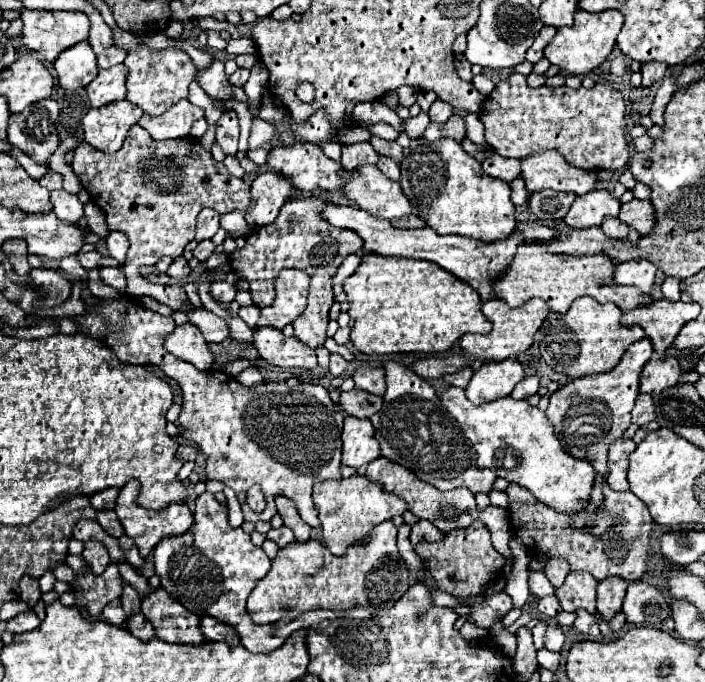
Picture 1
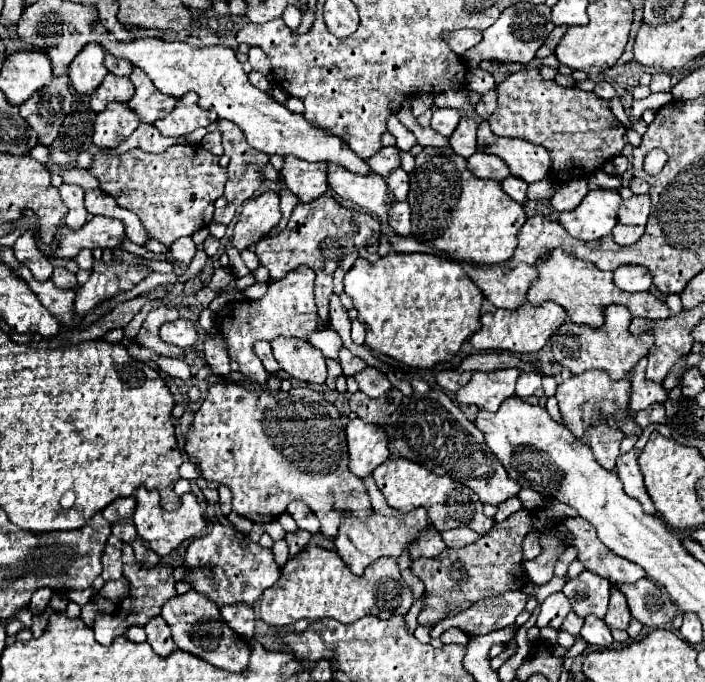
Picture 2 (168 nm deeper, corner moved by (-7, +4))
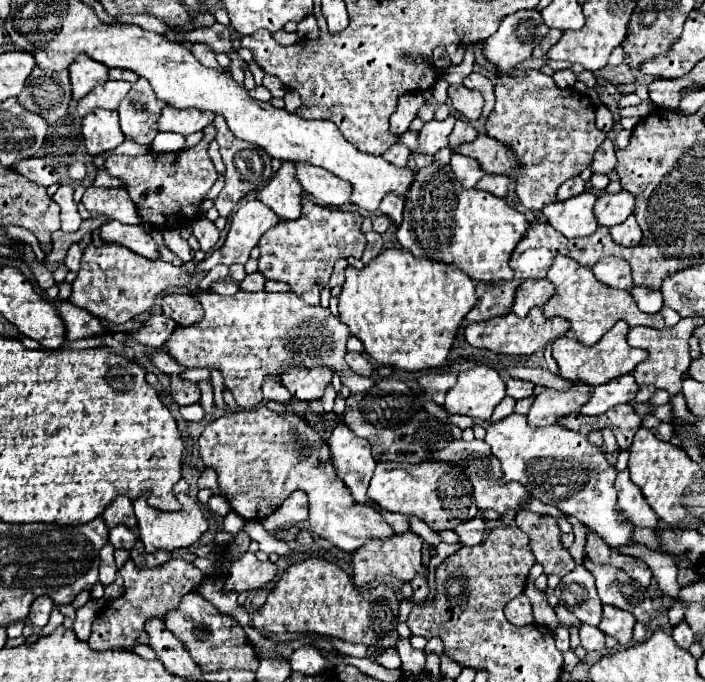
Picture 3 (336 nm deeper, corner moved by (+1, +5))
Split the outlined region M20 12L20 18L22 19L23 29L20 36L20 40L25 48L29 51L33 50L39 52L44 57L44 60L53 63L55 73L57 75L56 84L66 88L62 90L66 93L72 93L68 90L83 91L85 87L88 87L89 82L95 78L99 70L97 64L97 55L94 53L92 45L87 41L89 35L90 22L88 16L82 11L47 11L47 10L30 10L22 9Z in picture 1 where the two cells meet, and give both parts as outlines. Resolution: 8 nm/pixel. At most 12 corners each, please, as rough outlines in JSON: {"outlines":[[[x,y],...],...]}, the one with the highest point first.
{"outlines":[[[22,9],[20,40],[54,63],[87,41],[82,11]],[[88,41],[62,51],[53,65],[62,90],[83,91],[99,70]]]}

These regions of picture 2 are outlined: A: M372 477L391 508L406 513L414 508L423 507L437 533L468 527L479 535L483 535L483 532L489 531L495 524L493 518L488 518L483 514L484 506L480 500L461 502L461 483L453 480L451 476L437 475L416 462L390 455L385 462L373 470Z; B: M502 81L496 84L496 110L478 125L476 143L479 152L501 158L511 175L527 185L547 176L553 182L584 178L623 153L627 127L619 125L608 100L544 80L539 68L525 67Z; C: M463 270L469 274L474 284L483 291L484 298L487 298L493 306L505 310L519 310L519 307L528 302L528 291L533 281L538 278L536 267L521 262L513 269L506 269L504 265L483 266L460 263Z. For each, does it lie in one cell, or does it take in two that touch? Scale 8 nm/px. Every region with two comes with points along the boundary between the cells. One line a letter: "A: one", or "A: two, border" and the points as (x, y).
A: one
B: two, border (488, 120), (490, 129), (496, 135), (524, 139), (543, 147), (550, 158), (550, 175)
C: one

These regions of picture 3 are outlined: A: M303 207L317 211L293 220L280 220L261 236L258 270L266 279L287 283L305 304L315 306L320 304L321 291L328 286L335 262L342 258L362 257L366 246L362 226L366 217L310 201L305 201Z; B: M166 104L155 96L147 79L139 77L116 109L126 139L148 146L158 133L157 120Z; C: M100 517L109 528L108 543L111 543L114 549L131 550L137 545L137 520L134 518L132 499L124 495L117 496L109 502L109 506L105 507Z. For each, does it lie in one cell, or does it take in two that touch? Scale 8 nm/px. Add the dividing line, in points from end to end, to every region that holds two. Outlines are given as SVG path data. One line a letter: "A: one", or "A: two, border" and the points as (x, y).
A: one
B: one
C: two, border (109, 528), (115, 524), (125, 524), (134, 529)

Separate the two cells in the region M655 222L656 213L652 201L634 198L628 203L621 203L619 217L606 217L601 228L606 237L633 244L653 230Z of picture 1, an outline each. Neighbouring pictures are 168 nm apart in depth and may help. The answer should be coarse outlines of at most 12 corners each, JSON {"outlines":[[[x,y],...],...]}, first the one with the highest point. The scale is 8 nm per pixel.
{"outlines":[[[650,200],[621,203],[619,217],[646,236],[656,222]],[[606,217],[606,237],[633,244],[641,237],[620,217]]]}

